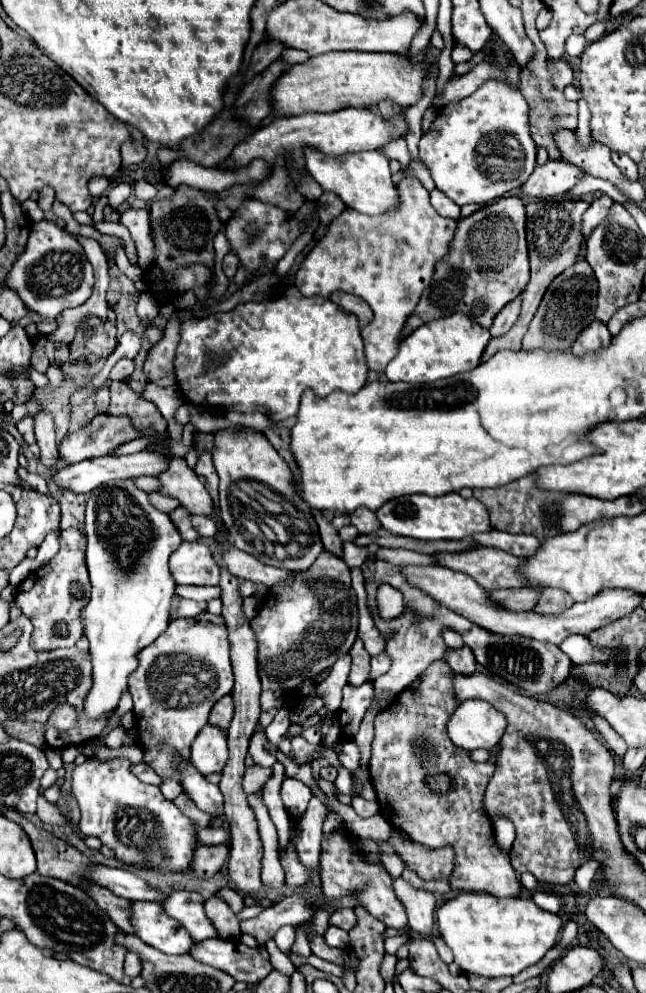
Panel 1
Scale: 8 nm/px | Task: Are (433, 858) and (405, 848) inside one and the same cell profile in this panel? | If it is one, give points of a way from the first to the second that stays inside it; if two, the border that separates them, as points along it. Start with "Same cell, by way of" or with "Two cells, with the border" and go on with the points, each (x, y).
Same cell, by way of (419, 854)

